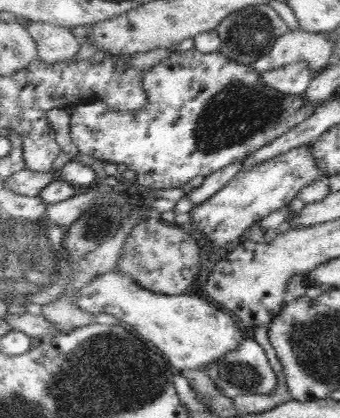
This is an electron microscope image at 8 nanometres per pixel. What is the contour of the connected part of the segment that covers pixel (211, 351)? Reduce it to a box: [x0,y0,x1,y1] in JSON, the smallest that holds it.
[72,269,248,371]

